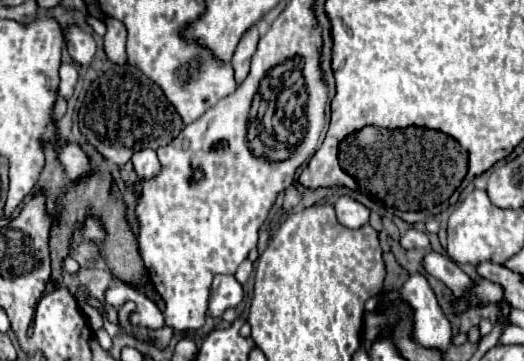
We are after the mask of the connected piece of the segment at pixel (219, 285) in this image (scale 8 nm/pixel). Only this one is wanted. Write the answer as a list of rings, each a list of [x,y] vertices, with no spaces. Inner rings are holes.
[[[226,274],[216,276],[214,282],[212,282],[212,292],[210,292],[206,316],[208,318],[218,318],[228,308],[236,308],[242,302],[240,294],[244,296],[242,286],[234,276],[226,276]]]

